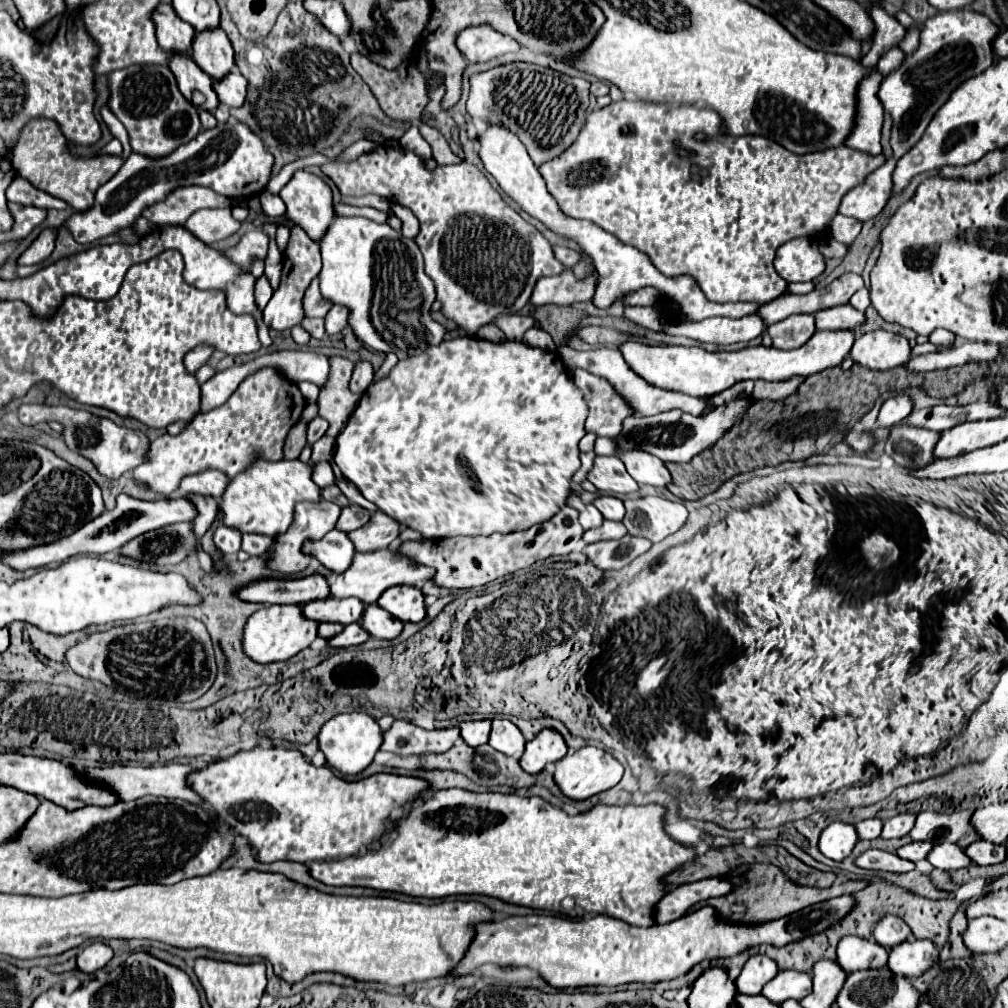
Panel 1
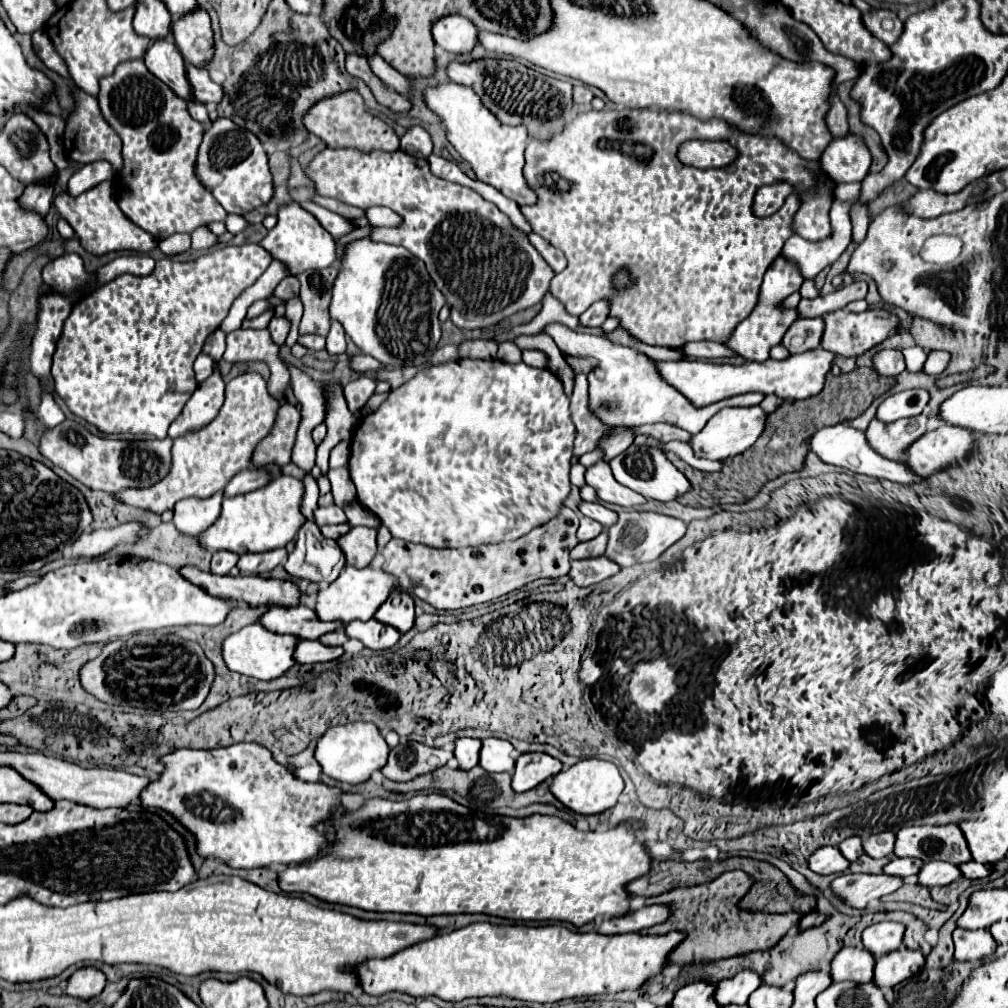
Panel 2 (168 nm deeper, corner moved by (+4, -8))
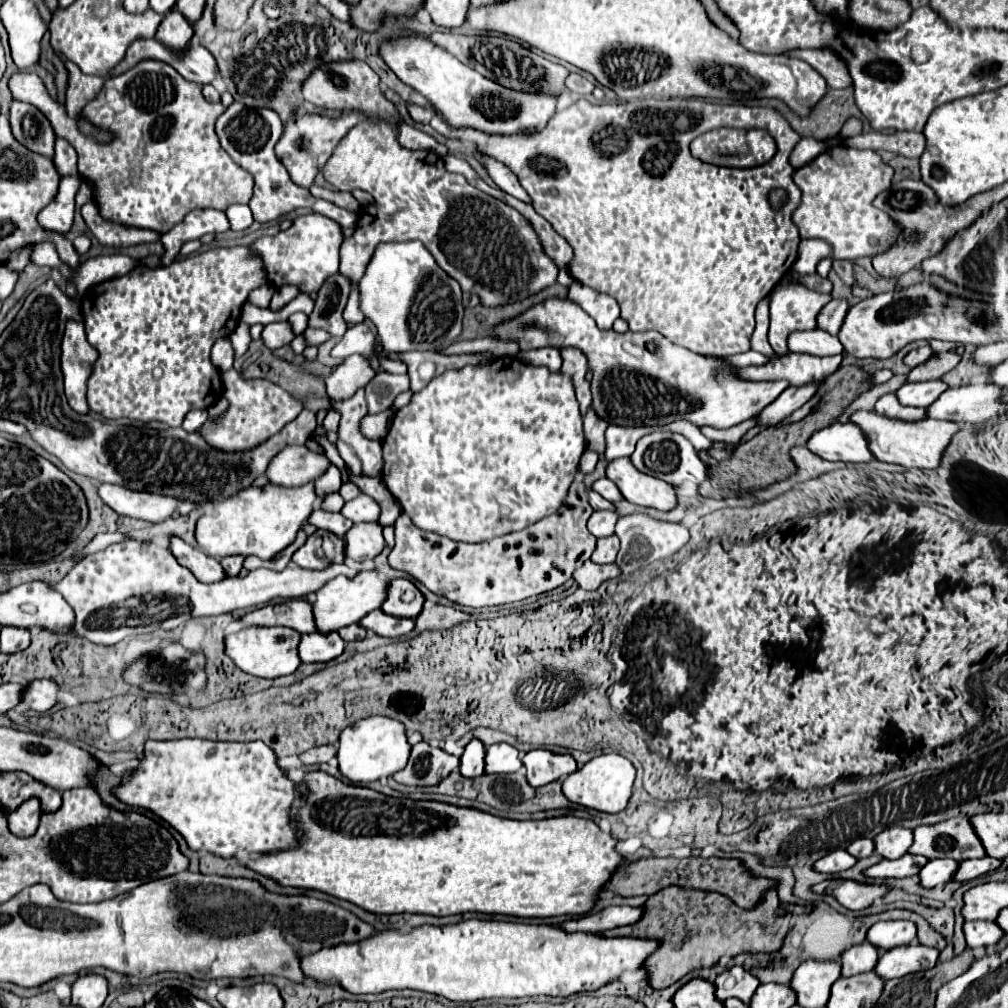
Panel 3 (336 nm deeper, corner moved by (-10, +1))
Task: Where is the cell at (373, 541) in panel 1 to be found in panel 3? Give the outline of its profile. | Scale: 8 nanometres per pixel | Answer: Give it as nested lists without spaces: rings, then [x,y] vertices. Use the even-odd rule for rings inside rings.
[[[356,523],[346,535],[346,557],[354,561],[374,559],[384,549],[382,525],[380,523]]]

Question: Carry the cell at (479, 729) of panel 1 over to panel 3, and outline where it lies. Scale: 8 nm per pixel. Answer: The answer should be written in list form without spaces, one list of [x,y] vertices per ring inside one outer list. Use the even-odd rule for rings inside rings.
[[[472,739],[464,753],[462,753],[462,759],[460,759],[460,773],[464,777],[478,777],[484,773],[484,755],[486,755],[486,747],[480,739]]]

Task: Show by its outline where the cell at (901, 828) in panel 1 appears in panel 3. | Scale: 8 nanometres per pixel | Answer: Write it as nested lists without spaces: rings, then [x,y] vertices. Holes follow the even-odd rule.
[[[890,827],[884,829],[876,839],[874,839],[876,851],[884,857],[884,859],[898,859],[902,857],[910,845],[912,845],[912,831],[904,829],[904,827]]]

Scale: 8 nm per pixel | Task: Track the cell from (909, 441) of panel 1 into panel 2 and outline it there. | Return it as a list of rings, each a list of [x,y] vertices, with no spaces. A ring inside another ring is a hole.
[[[926,414],[902,418],[890,424],[882,424],[880,420],[874,418],[864,434],[868,438],[868,444],[878,454],[898,462],[900,454],[904,454],[904,446],[908,446],[908,442],[914,442],[916,438],[920,438],[920,434],[926,432],[926,422],[928,422]]]

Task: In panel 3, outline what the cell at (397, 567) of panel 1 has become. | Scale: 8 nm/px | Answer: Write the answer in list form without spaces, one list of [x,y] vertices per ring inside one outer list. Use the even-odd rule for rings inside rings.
[[[376,569],[360,571],[360,573],[356,573],[354,579],[348,579],[342,575],[334,577],[322,589],[316,591],[318,599],[314,603],[314,619],[316,619],[318,631],[320,633],[338,631],[342,625],[358,623],[366,613],[382,607],[382,603],[386,601],[386,593],[388,593],[388,581],[382,579]]]

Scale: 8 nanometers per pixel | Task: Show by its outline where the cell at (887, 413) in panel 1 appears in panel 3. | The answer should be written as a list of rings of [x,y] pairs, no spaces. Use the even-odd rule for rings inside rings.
[[[940,379],[934,381],[920,381],[920,383],[906,383],[896,391],[896,397],[902,405],[912,407],[930,407],[942,391],[946,391],[948,385]]]

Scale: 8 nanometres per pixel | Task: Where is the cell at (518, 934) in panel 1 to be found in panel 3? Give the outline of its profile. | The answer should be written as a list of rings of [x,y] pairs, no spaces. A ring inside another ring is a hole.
[[[468,919],[456,925],[444,925],[444,927],[434,927],[434,925],[422,925],[416,927],[408,933],[400,933],[400,931],[382,931],[376,933],[364,941],[352,943],[352,945],[336,945],[330,949],[320,949],[308,957],[302,959],[302,969],[306,973],[308,979],[312,981],[326,981],[330,977],[336,977],[340,981],[340,985],[350,991],[350,993],[382,993],[388,989],[418,989],[418,991],[428,991],[434,995],[444,995],[452,1001],[476,1001],[476,999],[490,999],[490,997],[568,997],[580,991],[594,991],[602,985],[608,985],[610,981],[614,981],[616,977],[620,977],[620,973],[624,971],[636,971],[642,967],[642,961],[646,961],[646,957],[650,957],[650,953],[654,953],[654,941],[642,941],[638,937],[602,937],[596,933],[566,933],[564,929],[558,929],[558,925],[526,925],[526,923],[512,923],[512,921],[496,921],[496,919]]]

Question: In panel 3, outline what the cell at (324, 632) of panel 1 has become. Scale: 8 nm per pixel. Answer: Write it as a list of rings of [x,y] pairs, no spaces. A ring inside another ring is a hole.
[[[346,625],[338,631],[338,635],[344,639],[344,641],[356,641],[356,639],[364,639],[366,637],[366,629],[362,629],[360,625]]]

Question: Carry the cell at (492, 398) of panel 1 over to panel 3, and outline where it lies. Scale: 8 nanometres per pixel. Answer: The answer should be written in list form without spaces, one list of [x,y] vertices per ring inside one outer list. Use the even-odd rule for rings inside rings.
[[[498,357],[490,363],[482,365],[466,365],[462,369],[450,369],[444,375],[434,377],[422,391],[414,393],[410,403],[402,409],[398,409],[392,417],[392,425],[382,441],[382,481],[386,489],[390,489],[392,497],[400,503],[402,511],[424,531],[438,533],[442,537],[454,539],[454,541],[466,541],[466,543],[480,543],[490,541],[498,535],[522,531],[536,521],[548,517],[550,513],[556,513],[558,507],[562,507],[562,501],[568,493],[568,487],[572,485],[576,473],[578,473],[578,461],[586,449],[584,433],[582,433],[582,415],[578,409],[578,401],[574,395],[574,383],[572,379],[562,371],[550,371],[548,367],[536,367],[530,363],[522,363],[516,357]]]

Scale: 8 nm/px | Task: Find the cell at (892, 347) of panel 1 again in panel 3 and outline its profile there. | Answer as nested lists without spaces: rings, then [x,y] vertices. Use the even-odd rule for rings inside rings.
[[[926,345],[926,347],[918,347],[918,349],[910,351],[910,353],[904,357],[904,363],[912,369],[912,367],[916,367],[916,365],[928,361],[932,355],[934,355],[934,351],[930,349],[930,345]]]

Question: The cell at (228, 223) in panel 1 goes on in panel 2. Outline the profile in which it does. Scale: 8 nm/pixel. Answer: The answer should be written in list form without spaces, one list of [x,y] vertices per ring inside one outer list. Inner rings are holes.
[[[200,226],[200,228],[196,228],[196,230],[192,232],[192,248],[194,248],[194,250],[208,250],[208,248],[212,248],[216,242],[218,242],[216,236],[214,236],[212,232],[208,232],[208,228],[204,228],[204,226]]]

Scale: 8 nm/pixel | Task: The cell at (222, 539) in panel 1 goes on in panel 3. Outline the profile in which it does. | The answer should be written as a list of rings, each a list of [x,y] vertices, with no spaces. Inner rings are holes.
[[[234,555],[234,557],[224,557],[224,559],[220,559],[220,563],[222,563],[222,567],[226,569],[226,575],[228,575],[228,577],[234,577],[234,575],[240,573],[242,563],[244,563],[244,557],[238,557],[238,555]]]

